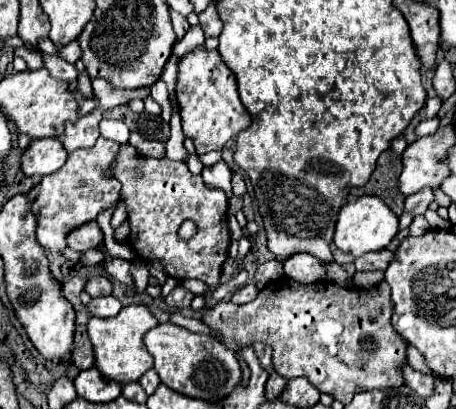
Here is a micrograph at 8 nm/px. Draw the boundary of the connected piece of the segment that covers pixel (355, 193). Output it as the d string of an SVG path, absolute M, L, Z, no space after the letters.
M385 151L377 159L377 167L369 181L363 187L353 187L349 191L351 199L357 199L361 195L375 195L381 197L389 209L399 217L403 213L405 197L397 189L397 177L401 173L401 157L393 151Z

